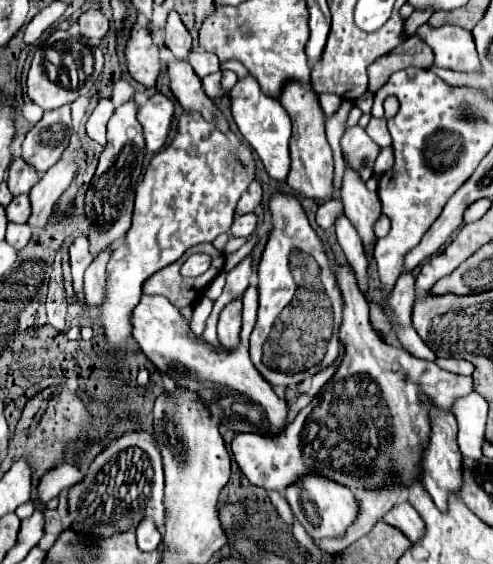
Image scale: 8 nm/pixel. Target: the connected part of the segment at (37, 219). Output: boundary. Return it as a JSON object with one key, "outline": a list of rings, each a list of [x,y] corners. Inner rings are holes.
{"outline":[[[77,144],[69,146],[65,150],[63,158],[53,168],[49,168],[43,174],[43,178],[31,188],[31,192],[29,192],[31,216],[29,216],[27,224],[31,226],[33,234],[37,234],[47,224],[55,202],[59,200],[63,190],[67,190],[71,180],[75,178],[75,170],[77,170],[75,154],[77,154]]]}

